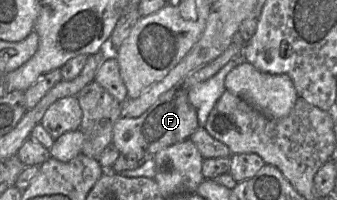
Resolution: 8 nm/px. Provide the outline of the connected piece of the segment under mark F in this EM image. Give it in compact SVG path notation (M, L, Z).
M181 83L161 94L139 117L121 116L114 124L112 137L120 154L146 160L172 144L189 139L199 123L197 111L188 99L188 89Z

